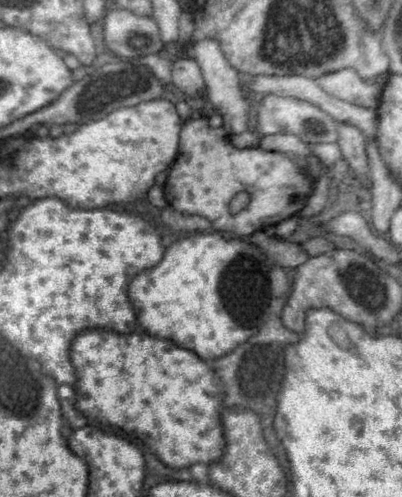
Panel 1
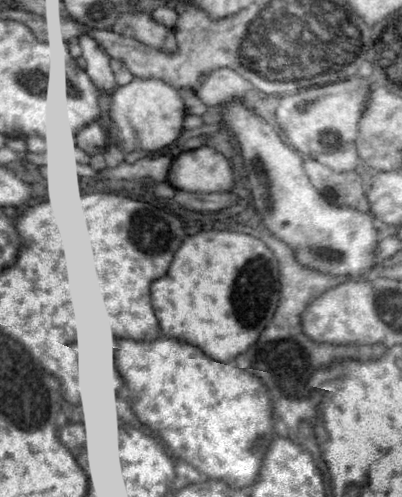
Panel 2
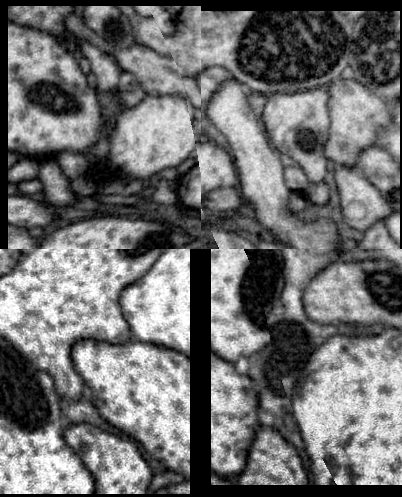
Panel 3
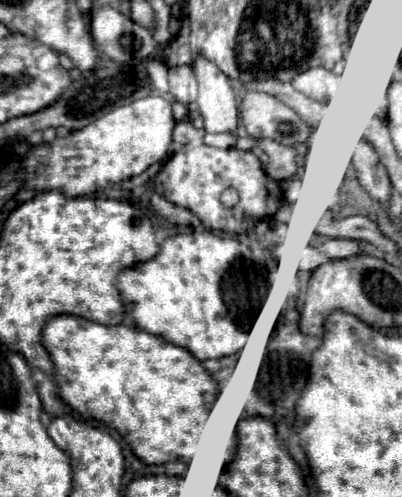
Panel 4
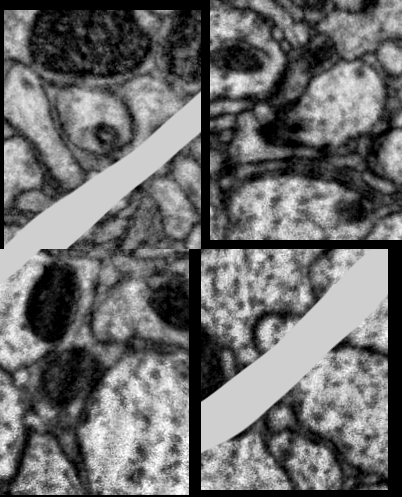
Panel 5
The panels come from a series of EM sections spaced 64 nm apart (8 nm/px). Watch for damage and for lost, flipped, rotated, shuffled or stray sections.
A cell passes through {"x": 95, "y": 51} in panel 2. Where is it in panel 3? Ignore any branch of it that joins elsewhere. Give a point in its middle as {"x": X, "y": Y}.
{"x": 107, "y": 74}

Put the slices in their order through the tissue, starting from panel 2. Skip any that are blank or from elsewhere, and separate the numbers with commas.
2, 3, 5, 4, 1

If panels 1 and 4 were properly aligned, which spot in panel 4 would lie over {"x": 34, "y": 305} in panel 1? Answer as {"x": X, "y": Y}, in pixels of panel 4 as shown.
{"x": 8, "y": 284}

